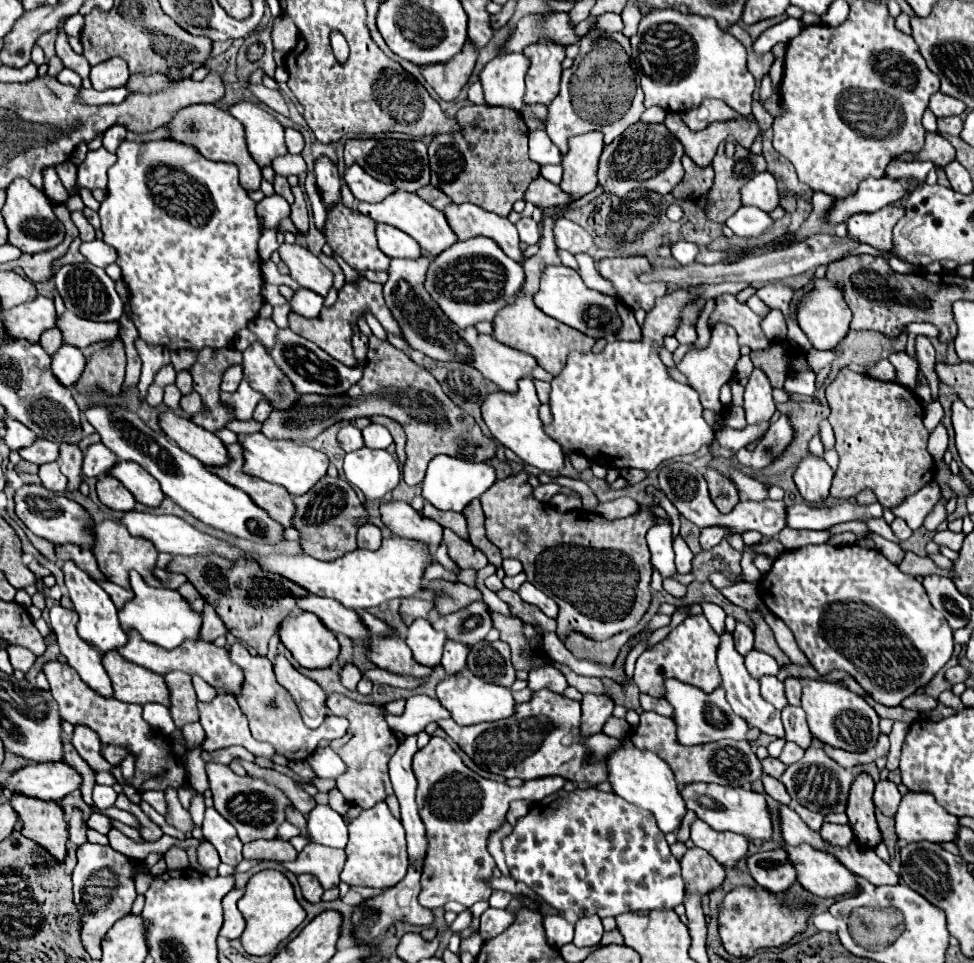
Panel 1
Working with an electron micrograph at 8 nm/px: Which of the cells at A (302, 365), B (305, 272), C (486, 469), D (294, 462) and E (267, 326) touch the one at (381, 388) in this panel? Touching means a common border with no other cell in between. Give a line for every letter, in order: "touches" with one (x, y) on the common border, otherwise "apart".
A: touches (338, 393)
B: apart
C: touches (450, 455)
D: touches (282, 438)
E: apart

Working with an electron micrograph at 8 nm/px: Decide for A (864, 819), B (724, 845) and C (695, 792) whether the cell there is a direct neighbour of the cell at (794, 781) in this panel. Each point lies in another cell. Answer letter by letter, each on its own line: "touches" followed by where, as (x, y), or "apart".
A: touches (848, 794)
B: apart
C: apart

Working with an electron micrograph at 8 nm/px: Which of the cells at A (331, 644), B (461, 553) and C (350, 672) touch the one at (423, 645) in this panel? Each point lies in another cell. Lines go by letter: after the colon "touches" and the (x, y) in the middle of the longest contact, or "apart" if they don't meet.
A: apart
B: apart
C: apart

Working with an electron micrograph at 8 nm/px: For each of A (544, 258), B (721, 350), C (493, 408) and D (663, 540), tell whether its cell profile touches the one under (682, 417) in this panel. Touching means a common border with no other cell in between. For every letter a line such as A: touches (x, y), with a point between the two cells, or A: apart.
A: touches (568, 357)
B: touches (696, 394)
C: touches (555, 440)
D: apart

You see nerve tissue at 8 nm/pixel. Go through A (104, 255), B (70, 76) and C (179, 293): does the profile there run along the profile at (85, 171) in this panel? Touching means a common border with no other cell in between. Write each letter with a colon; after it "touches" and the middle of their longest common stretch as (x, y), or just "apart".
A: apart
B: apart
C: touches (108, 169)

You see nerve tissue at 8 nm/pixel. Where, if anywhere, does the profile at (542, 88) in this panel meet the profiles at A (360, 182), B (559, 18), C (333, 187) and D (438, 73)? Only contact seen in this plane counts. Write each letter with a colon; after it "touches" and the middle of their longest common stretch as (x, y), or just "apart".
A: apart
B: touches (544, 42)
C: apart
D: apart

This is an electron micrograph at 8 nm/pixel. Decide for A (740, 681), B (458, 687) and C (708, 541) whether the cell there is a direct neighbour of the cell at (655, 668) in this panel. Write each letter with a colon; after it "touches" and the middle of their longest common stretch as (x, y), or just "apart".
A: touches (716, 660)
B: apart
C: apart

